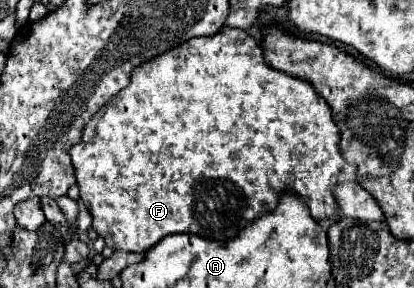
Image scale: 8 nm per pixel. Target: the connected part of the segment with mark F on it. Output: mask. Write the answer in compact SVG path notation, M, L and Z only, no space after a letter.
M222 27L216 35L210 37L194 37L190 41L158 55L158 59L150 59L150 63L142 63L142 67L134 69L134 75L130 75L128 87L124 87L106 107L102 107L94 117L86 123L82 131L80 143L76 143L70 149L72 165L74 165L74 175L76 183L80 187L80 201L88 207L92 215L92 229L106 241L110 249L122 249L130 253L146 253L152 249L162 237L172 235L172 233L194 233L204 239L216 239L216 241L228 241L238 235L240 227L246 227L248 221L254 221L260 215L272 213L278 197L290 189L294 191L302 201L308 203L312 217L316 221L332 217L338 213L336 199L332 197L332 187L338 182L348 182L356 180L357 167L350 164L340 155L340 131L332 121L330 107L328 103L314 91L314 87L308 81L290 77L282 71L276 71L268 67L262 59L262 47L258 41L254 41L246 31L242 29L232 29L232 27Z

